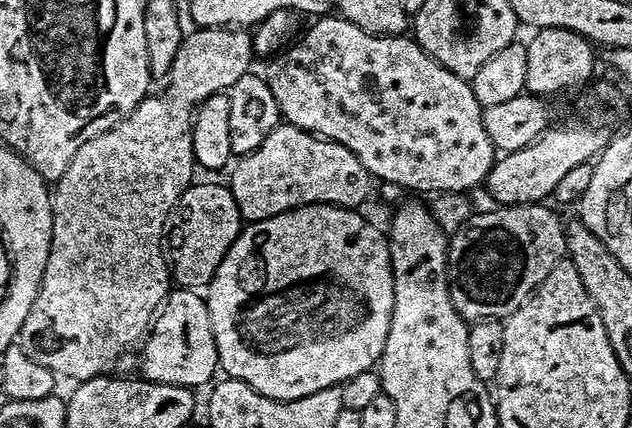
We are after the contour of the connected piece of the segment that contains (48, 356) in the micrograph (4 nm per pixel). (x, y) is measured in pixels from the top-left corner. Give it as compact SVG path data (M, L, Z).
M202 27L189 30L178 49L174 65L167 73L168 88L157 99L145 97L122 122L114 125L106 133L86 141L86 145L82 145L82 149L78 149L78 153L74 153L74 161L70 161L70 165L66 165L66 173L62 173L62 177L55 180L54 190L50 195L52 201L50 257L46 261L46 271L40 282L34 305L18 336L18 345L28 357L34 357L34 361L38 361L40 365L46 365L46 369L50 369L57 376L69 375L72 381L83 381L111 372L111 367L115 365L116 358L123 353L124 347L130 346L135 339L140 341L145 338L153 319L156 318L165 299L170 294L170 286L168 287L168 283L170 284L170 259L166 254L165 244L164 247L160 244L160 238L163 235L165 238L166 228L173 218L180 198L184 196L184 190L192 186L194 182L192 167L195 168L197 162L192 148L192 120L196 118L196 108L201 103L205 103L211 95L227 92L228 88L234 85L234 81L238 81L238 77L249 74L251 67L248 66L251 65L252 59L254 60L254 39L247 30L234 27Z

